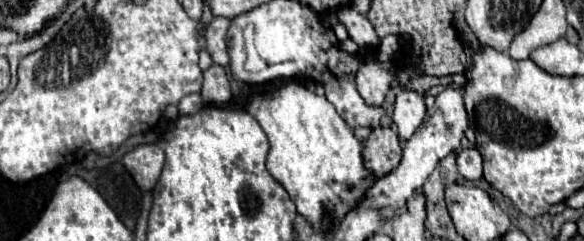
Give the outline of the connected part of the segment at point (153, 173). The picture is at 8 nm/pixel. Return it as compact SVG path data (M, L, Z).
M139 145L123 157L123 165L143 191L151 191L165 165L165 153L157 145Z

